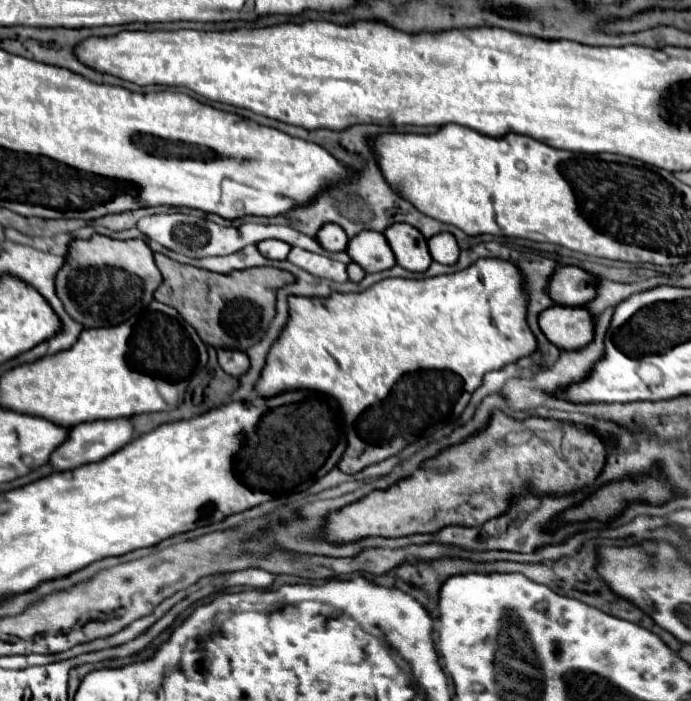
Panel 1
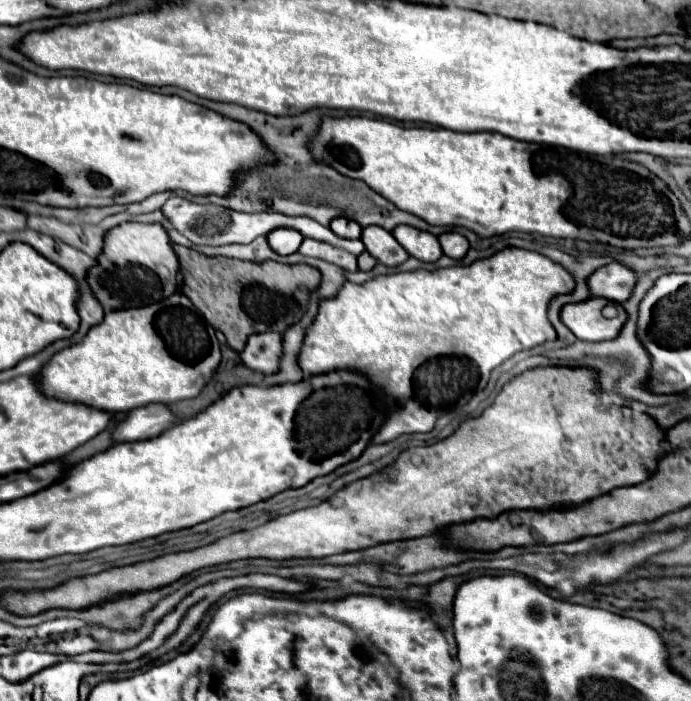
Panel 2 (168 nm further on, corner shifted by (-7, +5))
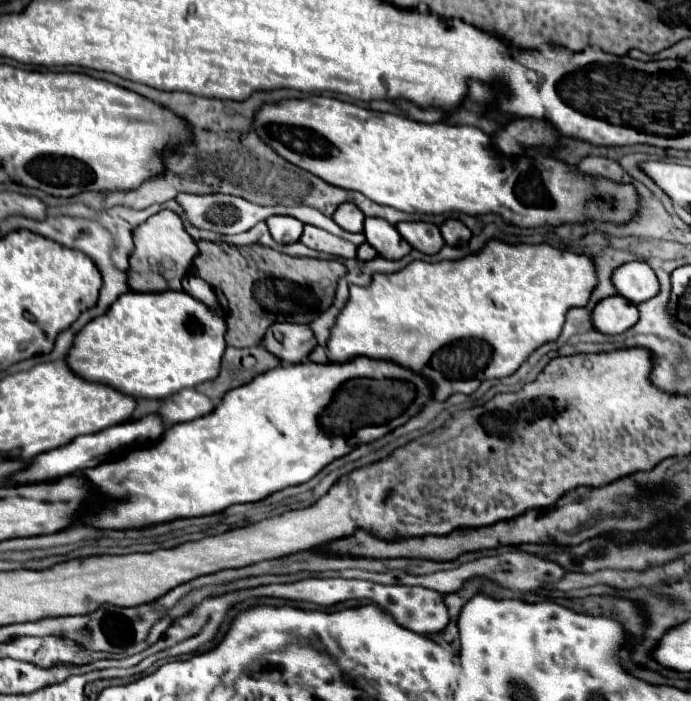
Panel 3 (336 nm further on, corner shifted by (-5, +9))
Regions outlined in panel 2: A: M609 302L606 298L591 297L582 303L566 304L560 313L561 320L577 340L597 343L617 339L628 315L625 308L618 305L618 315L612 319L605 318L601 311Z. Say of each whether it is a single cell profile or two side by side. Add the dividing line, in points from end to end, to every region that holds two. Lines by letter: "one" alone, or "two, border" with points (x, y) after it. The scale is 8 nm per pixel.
A: one

